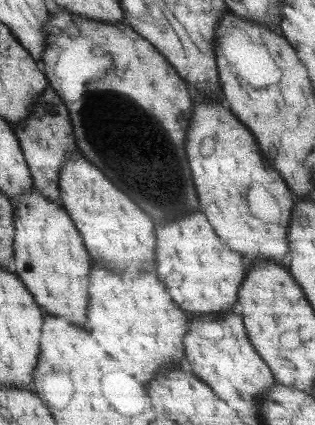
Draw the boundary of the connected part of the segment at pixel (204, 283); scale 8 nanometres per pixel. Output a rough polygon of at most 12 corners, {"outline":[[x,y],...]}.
{"outline":[[202,212],[154,230],[153,271],[188,318],[237,307],[246,274]]}

